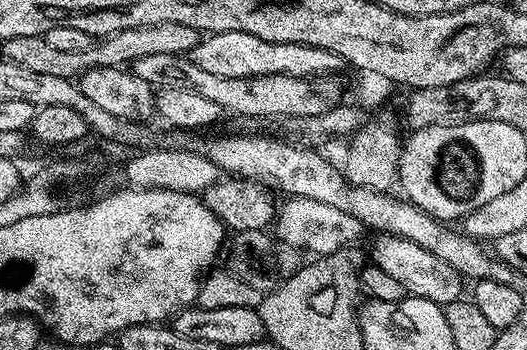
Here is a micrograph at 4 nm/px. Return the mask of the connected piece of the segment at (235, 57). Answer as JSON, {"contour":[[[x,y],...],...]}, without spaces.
{"contour":[[[218,31],[204,36],[202,43],[197,43],[191,50],[191,58],[199,69],[206,73],[216,73],[219,77],[239,77],[250,79],[260,75],[290,75],[300,79],[325,77],[343,61],[338,55],[324,51],[318,47],[308,47],[304,41],[296,43],[276,43],[263,41],[263,37],[255,37],[242,31]]]}

